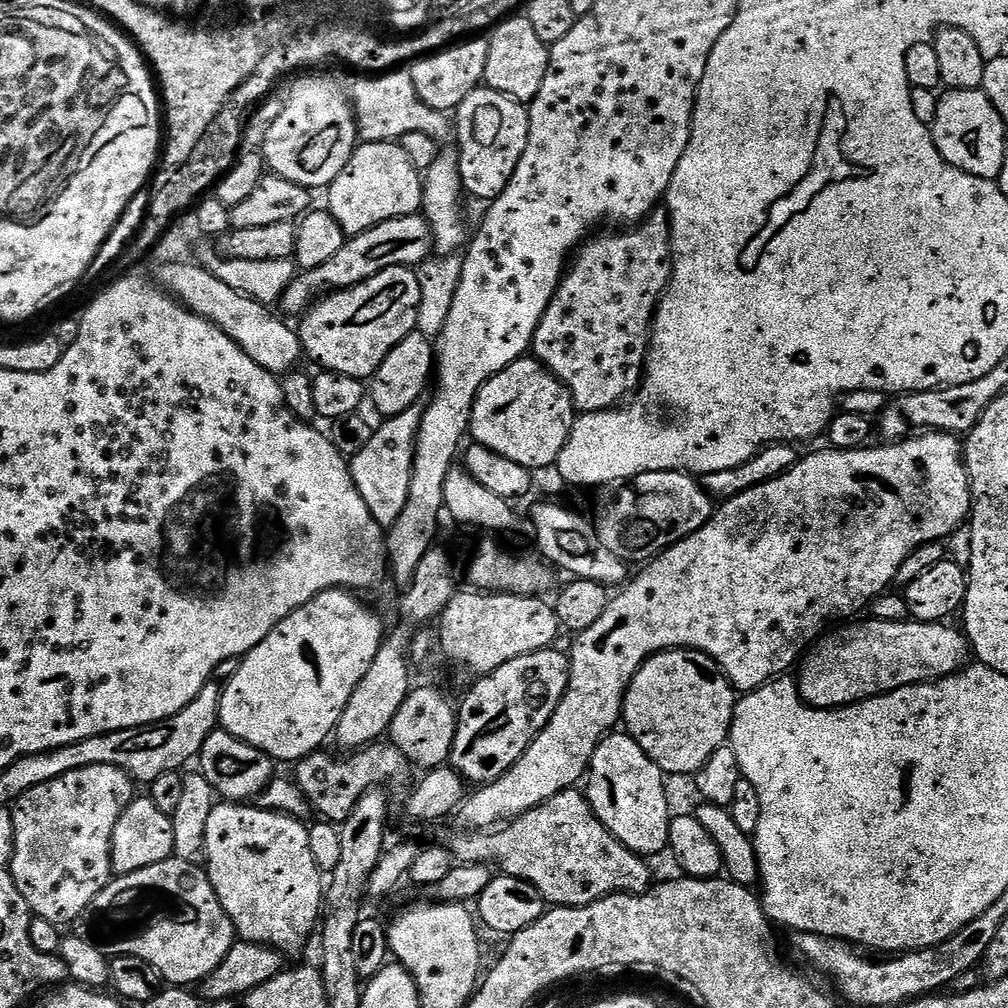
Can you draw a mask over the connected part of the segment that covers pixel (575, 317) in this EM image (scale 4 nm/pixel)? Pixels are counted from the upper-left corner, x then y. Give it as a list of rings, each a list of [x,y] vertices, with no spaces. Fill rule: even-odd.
[[[653,211],[643,222],[637,223],[627,230],[613,232],[616,232],[613,236],[593,235],[591,238],[585,239],[584,243],[580,245],[578,251],[571,257],[563,279],[560,281],[560,289],[554,294],[546,314],[542,314],[542,322],[532,339],[531,351],[534,353],[535,359],[539,360],[541,364],[545,364],[567,386],[568,393],[572,396],[572,403],[575,404],[577,413],[580,414],[607,412],[609,408],[615,408],[621,402],[627,401],[639,389],[644,361],[648,359],[648,341],[652,331],[652,317],[656,315],[656,305],[660,303],[664,289],[668,286],[668,280],[672,277],[672,238],[668,231],[667,211]]]

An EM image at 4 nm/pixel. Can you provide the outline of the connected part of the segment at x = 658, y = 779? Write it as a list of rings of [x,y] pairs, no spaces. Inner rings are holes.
[[[616,730],[591,749],[592,769],[586,772],[586,795],[596,817],[632,852],[652,858],[655,852],[668,848],[670,811],[668,792],[664,789],[666,773],[638,746],[627,731]]]

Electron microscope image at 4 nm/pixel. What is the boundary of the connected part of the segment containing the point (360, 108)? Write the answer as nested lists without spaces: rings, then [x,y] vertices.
[[[392,70],[387,74],[376,74],[364,78],[353,92],[350,92],[350,103],[356,117],[358,136],[364,142],[399,142],[406,134],[414,130],[422,134],[430,134],[443,141],[443,136],[450,132],[450,120],[438,110],[430,110],[426,102],[418,98],[418,90],[414,90],[414,82],[407,70]]]

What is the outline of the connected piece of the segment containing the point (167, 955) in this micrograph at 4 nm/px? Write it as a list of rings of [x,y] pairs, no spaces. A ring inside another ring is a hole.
[[[175,858],[163,860],[154,866],[146,866],[146,870],[134,870],[134,874],[116,876],[109,880],[107,886],[94,898],[94,902],[90,909],[90,917],[91,916],[92,921],[88,924],[86,935],[89,940],[94,942],[94,946],[98,946],[98,950],[102,950],[105,956],[109,958],[114,956],[133,956],[134,958],[142,958],[142,962],[154,966],[154,970],[160,976],[161,981],[167,982],[172,986],[199,985],[209,974],[211,974],[211,972],[218,970],[222,958],[226,958],[226,954],[230,954],[230,950],[238,943],[236,927],[230,922],[226,910],[222,910],[222,902],[218,902],[218,894],[214,894],[214,886],[208,881],[207,871],[199,864],[182,862]]]

